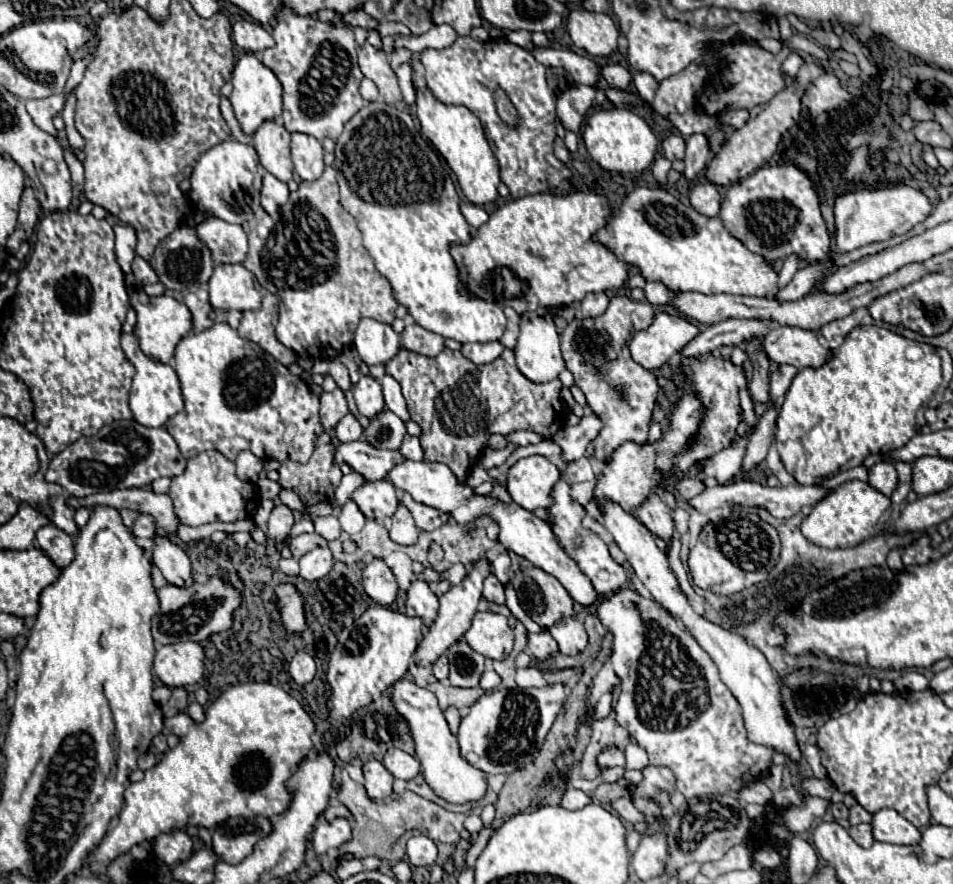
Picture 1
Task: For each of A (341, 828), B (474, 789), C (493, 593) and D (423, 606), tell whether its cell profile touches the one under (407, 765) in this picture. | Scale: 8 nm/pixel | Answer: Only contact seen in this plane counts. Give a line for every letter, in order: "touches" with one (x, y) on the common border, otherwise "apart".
A: apart
B: touches (419, 762)
C: apart
D: apart

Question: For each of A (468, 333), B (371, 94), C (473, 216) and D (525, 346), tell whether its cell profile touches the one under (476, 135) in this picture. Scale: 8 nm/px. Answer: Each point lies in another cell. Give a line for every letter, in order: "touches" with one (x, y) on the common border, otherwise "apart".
A: touches (423, 134)
B: apart
C: touches (474, 203)
D: apart

